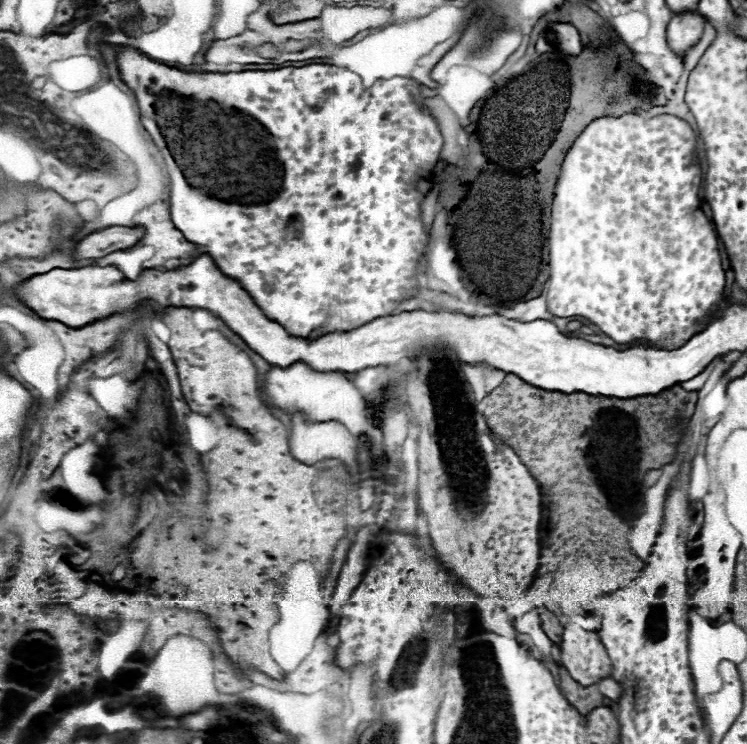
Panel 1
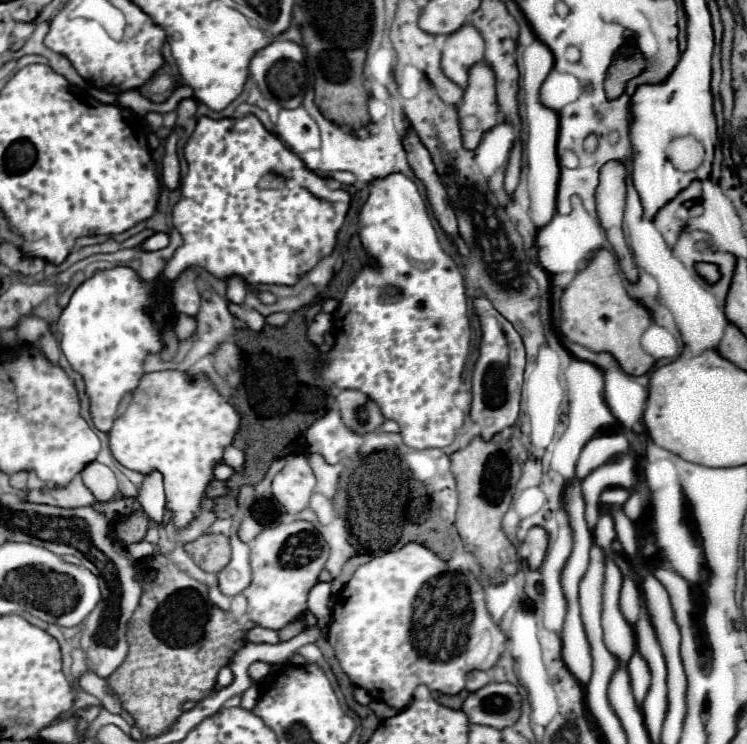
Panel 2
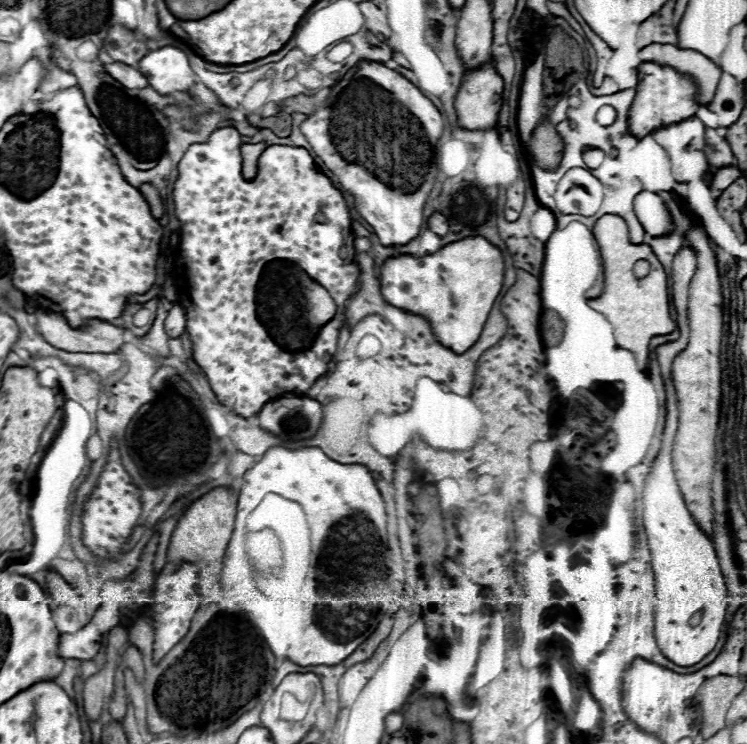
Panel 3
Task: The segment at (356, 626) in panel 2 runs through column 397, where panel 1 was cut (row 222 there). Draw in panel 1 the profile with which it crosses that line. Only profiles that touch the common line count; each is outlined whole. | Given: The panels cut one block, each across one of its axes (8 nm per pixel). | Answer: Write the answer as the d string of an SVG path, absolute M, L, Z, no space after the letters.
M622 114L622 116L602 116L592 120L582 134L576 138L568 150L562 174L556 184L554 202L549 214L550 227L547 233L547 245L550 256L550 278L548 278L548 310L554 316L580 316L588 324L600 328L606 336L614 338L618 344L630 342L650 342L664 348L678 348L684 344L696 330L708 322L710 314L718 310L718 302L724 290L724 268L718 250L718 236L700 208L700 190L702 170L696 156L696 134L694 130L676 116L654 116L646 118L640 114Z

